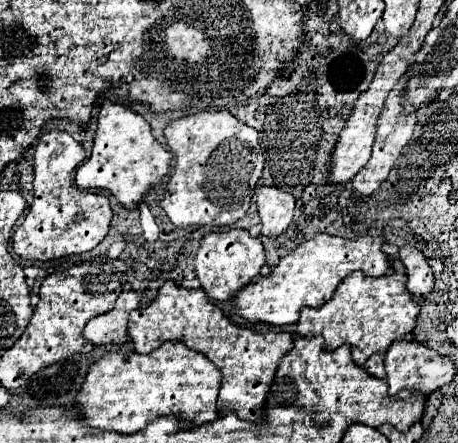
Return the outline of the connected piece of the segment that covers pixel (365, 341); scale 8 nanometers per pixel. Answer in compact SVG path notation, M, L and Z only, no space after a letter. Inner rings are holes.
M356 271L338 285L328 303L318 309L302 309L296 331L302 337L322 335L328 351L334 351L342 343L350 343L354 363L364 365L370 355L386 353L394 341L402 341L408 333L412 333L418 313L420 305L414 303L410 291L406 289L406 273L368 277Z

